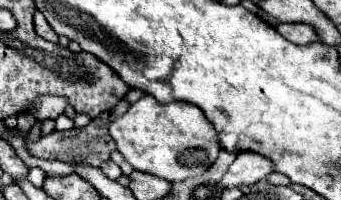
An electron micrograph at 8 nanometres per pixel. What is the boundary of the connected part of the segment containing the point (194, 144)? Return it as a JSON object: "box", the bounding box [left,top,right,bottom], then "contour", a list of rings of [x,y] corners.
{"box":[109,95,221,183],"contour":[[[143,95],[123,117],[115,119],[109,133],[115,139],[117,149],[137,171],[157,175],[171,183],[205,173],[221,151],[217,131],[205,121],[201,109],[181,101],[161,105],[151,95]]]}

